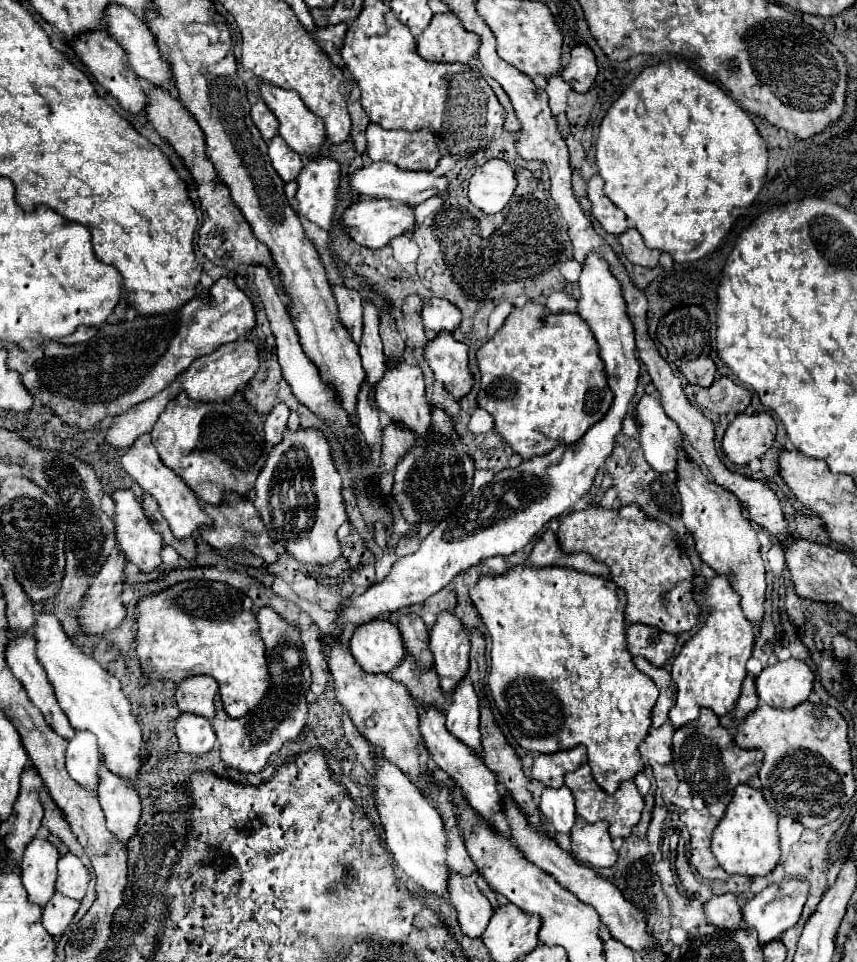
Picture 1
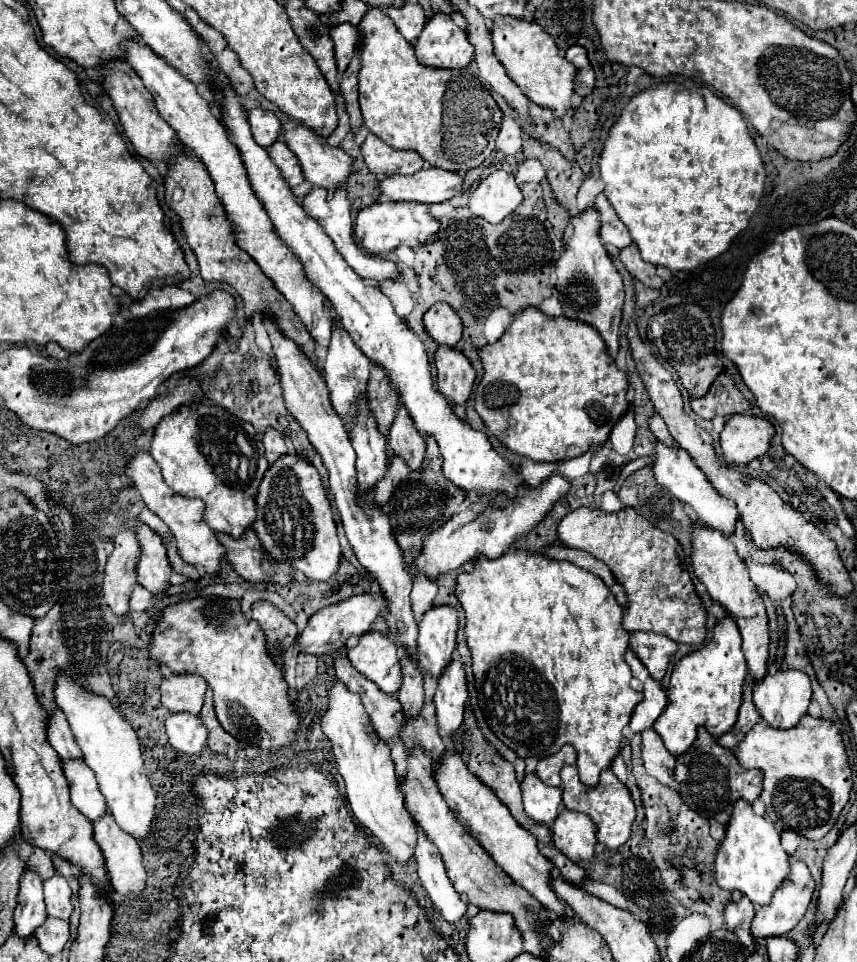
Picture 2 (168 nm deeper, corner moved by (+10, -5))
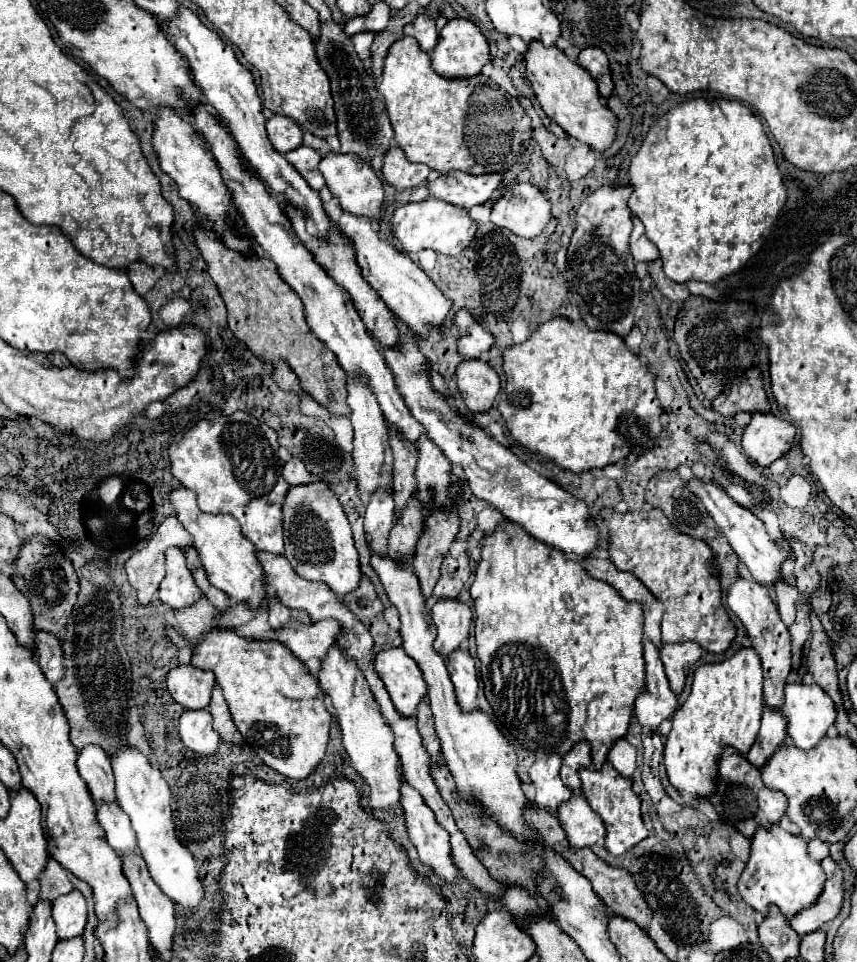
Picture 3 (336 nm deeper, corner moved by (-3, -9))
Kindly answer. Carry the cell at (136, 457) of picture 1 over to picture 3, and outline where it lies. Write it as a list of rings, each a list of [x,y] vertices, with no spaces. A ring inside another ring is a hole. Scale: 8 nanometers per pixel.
[[[183,485],[169,491],[169,503],[171,503],[179,523],[193,537],[193,547],[197,549],[197,553],[201,557],[203,569],[207,571],[211,585],[225,591],[231,599],[249,603],[249,607],[255,609],[261,603],[261,599],[265,597],[263,569],[255,557],[253,543],[249,543],[241,535],[241,527],[237,525],[237,521],[231,515],[213,515],[213,513],[201,511],[197,507],[193,493]]]

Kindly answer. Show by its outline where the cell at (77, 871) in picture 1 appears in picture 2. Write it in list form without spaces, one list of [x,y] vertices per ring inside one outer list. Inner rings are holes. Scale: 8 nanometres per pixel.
[[[54,875],[44,881],[44,901],[46,901],[46,915],[58,919],[70,919],[72,913],[72,891],[68,881],[62,875]]]

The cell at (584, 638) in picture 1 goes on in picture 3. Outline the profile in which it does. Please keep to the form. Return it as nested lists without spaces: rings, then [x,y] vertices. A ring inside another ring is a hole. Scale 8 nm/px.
[[[513,523],[481,541],[481,561],[469,593],[475,603],[475,639],[485,697],[499,723],[525,749],[539,755],[569,753],[567,727],[571,727],[571,747],[577,741],[589,741],[593,765],[597,771],[603,769],[611,747],[625,737],[633,703],[645,689],[641,605],[625,601],[613,585],[589,577],[579,561],[567,559],[565,553],[533,539]]]

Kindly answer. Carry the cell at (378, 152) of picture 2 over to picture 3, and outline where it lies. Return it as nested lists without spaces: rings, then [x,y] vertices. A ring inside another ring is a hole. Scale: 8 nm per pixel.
[[[393,145],[385,153],[383,159],[383,177],[389,185],[393,185],[397,191],[419,187],[427,181],[431,169],[423,163],[411,163],[405,153]]]

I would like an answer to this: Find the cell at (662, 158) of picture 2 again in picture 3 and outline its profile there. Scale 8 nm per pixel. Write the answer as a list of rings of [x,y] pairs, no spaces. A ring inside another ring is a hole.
[[[695,97],[673,105],[653,121],[629,165],[627,185],[633,193],[627,205],[645,225],[645,235],[657,245],[665,275],[677,283],[687,279],[717,283],[725,275],[737,273],[763,247],[787,201],[781,171],[757,115],[733,99],[714,102]]]

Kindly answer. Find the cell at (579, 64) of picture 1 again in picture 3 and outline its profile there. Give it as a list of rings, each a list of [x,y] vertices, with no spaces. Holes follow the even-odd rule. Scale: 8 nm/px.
[[[589,47],[589,49],[583,49],[579,53],[577,61],[597,81],[599,95],[603,99],[607,99],[611,95],[611,91],[613,91],[613,83],[611,83],[611,71],[609,71],[609,61],[607,61],[605,53],[601,49],[597,49],[597,47]]]

